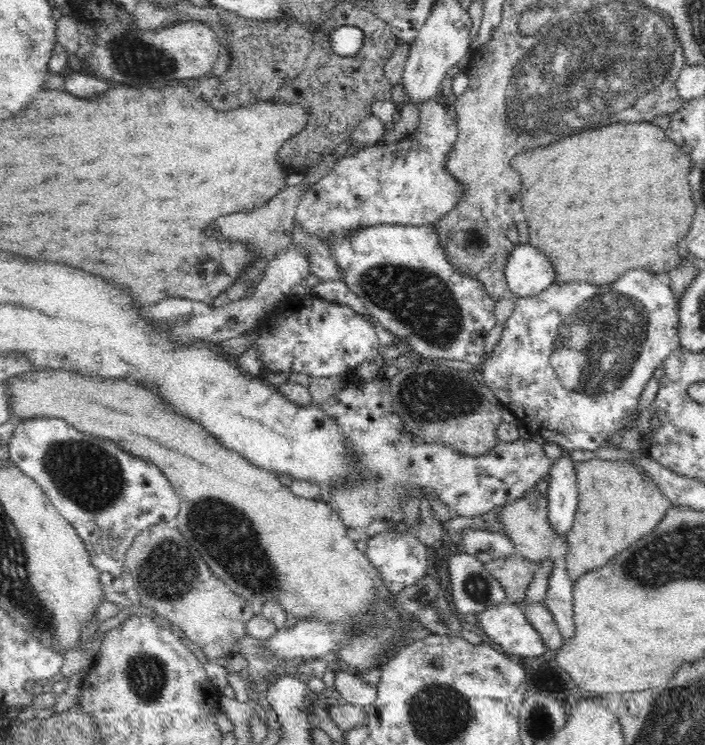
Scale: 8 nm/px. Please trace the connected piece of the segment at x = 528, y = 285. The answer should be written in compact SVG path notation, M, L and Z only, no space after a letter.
M519 244L507 256L505 277L508 293L518 297L534 296L555 282L550 260L530 244Z

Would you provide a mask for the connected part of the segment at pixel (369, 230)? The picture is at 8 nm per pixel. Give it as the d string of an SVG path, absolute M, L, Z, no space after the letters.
M381 224L356 229L349 235L329 240L326 244L340 269L343 281L358 295L365 307L394 336L406 338L409 348L425 358L448 358L460 363L478 364L486 356L486 336L496 324L495 302L479 280L458 272L447 259L433 225L402 226Z

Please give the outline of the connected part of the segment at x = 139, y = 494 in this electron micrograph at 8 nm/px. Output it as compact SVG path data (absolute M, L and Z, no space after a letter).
M34 416L14 428L8 448L11 461L40 485L59 514L74 527L90 553L90 563L101 574L124 576L125 554L140 532L161 523L177 527L181 501L172 483L155 464L128 453L112 440L88 436L61 418Z

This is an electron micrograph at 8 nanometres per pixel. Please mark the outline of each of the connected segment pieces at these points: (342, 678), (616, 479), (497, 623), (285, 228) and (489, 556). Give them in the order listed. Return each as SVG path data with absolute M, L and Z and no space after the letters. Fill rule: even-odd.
M349 670L336 671L334 686L346 702L367 708L377 699L377 687L364 683L360 674Z
M596 456L588 461L576 462L574 469L579 489L579 504L573 528L565 538L569 548L565 559L567 574L573 583L586 572L610 564L610 560L614 560L620 552L624 552L631 544L655 530L671 510L671 501L659 490L658 483L628 459L602 460Z
M512 602L496 603L494 606L486 607L481 613L477 614L478 624L474 629L490 643L502 652L514 657L542 657L546 652L551 652L546 648L542 635L530 625L521 606Z
M302 183L297 186L286 186L284 190L273 196L262 206L258 206L252 212L236 212L230 216L222 216L218 218L214 224L216 228L222 232L222 240L230 240L230 242L246 242L247 246L255 254L255 261L245 266L238 275L237 280L240 282L248 282L247 296L249 296L258 286L260 280L265 275L268 263L280 252L284 252L286 248L290 248L292 240L292 231L294 228L295 214L299 200L304 196Z
M466 529L462 535L466 553L478 559L484 566L492 560L504 559L517 553L514 543L498 529Z

